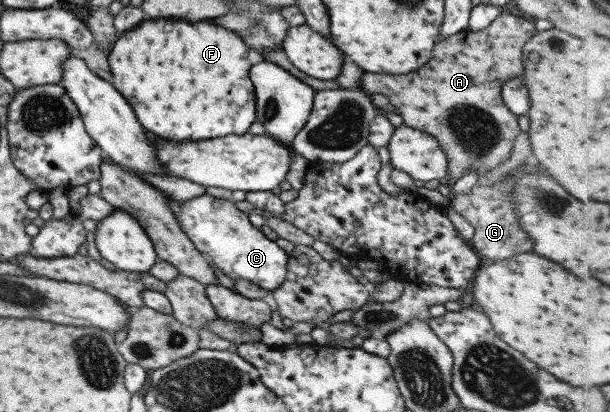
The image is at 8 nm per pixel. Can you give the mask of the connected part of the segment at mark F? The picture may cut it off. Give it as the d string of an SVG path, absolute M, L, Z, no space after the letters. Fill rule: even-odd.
M148 18L142 20L134 29L116 37L116 41L112 44L112 49L107 54L106 63L112 77L111 84L122 95L122 98L128 101L128 105L134 109L134 115L140 121L140 125L144 129L148 129L150 133L176 143L176 141L186 141L186 139L200 141L200 139L224 137L228 133L234 133L234 135L246 133L246 129L254 123L255 115L254 91L252 91L252 83L248 79L248 69L250 69L253 61L248 47L244 45L244 41L238 37L238 34L222 29L220 25L212 22L212 19L189 22L182 18Z

